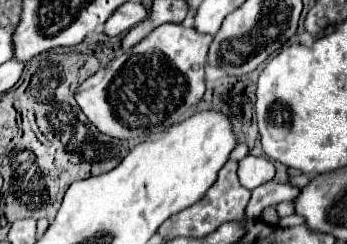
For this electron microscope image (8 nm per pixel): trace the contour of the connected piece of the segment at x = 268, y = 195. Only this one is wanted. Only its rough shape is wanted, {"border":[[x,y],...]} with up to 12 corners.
{"border":[[266,182],[252,190],[246,214],[258,218],[264,208],[292,202],[298,188]]}

